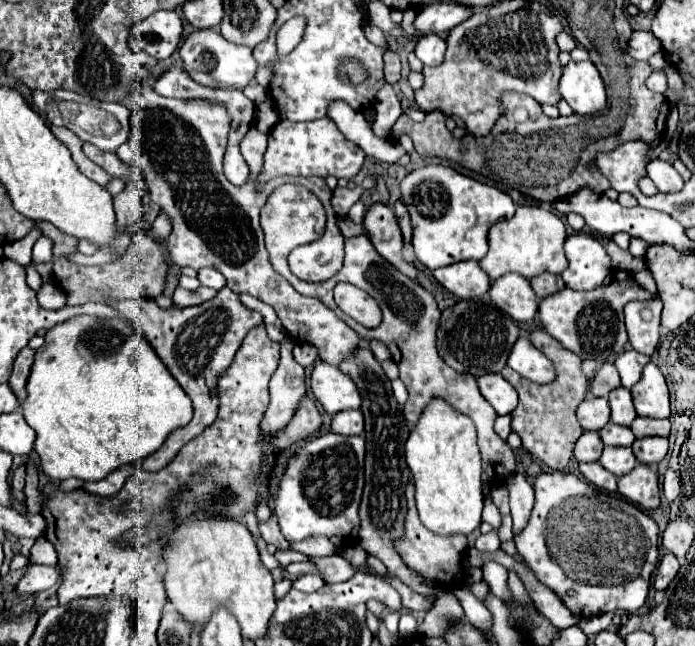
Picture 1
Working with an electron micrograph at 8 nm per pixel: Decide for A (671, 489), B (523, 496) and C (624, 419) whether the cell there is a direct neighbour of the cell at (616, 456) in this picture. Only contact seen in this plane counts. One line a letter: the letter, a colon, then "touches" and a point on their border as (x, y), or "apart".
A: apart
B: apart
C: apart

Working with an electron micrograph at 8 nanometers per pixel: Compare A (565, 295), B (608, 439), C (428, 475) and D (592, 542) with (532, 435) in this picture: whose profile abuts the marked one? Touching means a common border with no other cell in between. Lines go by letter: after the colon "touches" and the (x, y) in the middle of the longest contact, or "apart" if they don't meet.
A: touches (559, 341)
B: apart
C: apart
D: touches (553, 470)

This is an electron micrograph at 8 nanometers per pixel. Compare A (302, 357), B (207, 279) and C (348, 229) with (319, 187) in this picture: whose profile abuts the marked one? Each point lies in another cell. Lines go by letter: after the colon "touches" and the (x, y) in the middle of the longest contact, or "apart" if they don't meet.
A: touches (312, 345)
B: touches (215, 269)
C: touches (336, 224)

